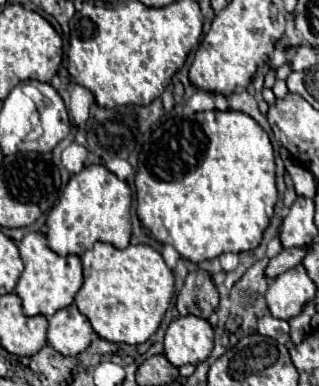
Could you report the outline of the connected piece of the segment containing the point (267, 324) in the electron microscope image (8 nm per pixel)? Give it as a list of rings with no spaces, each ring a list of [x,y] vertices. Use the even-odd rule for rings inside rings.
[[[263,316],[257,322],[257,332],[263,336],[269,336],[281,344],[289,342],[289,324],[285,320],[273,318],[273,316]]]

